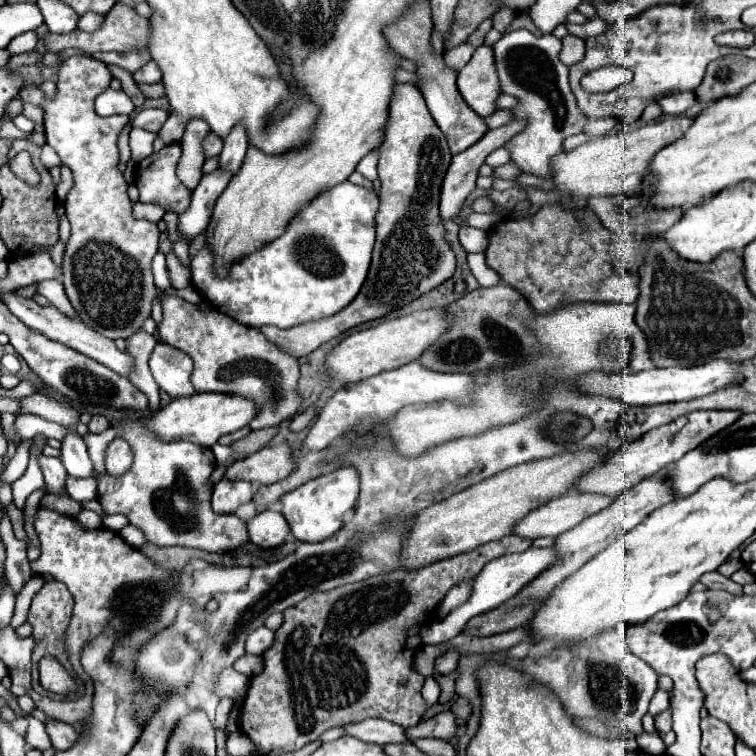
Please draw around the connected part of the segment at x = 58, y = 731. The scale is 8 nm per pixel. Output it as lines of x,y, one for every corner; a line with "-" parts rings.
48,718
48,720
44,722
44,726
46,726
46,732
48,732
48,736
50,736
50,742
52,742
52,746
54,746
56,750
66,750
66,748
70,748
70,746
74,744
74,740
78,738
74,726
70,726
70,724
64,724
64,722
58,722
58,720

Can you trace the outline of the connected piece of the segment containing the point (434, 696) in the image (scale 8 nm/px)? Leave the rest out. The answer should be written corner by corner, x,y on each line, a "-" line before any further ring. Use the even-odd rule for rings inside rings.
428,676
428,678
426,678
424,688
422,688
422,696
426,698
426,704
430,704
430,706
438,702
438,696
440,696
440,686
438,686
438,682
436,682
432,676

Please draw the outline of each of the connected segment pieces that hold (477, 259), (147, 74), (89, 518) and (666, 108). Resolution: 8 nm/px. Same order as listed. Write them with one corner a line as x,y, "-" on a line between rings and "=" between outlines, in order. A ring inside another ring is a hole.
468,254
468,264
480,286
494,286
500,282
500,276
486,266
484,254
=
152,60
146,62
138,72
134,72
134,80
138,84
156,84
162,80
162,72
158,70
158,64
154,64
=
82,510
76,518
78,518
78,522
82,520
82,524
86,528
98,528
102,524
102,516
98,512
92,512
92,510
=
678,92
678,94
670,94
670,96
664,96
662,100
658,100
658,106
662,108
664,114
682,114
694,102
696,102
694,92

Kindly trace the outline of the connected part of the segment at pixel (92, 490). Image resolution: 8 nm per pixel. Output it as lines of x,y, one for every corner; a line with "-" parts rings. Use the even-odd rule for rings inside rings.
68,476
66,488
68,488
68,494
72,494
72,498
78,502
96,498
96,478
94,476
90,476
86,480
78,480
74,476

